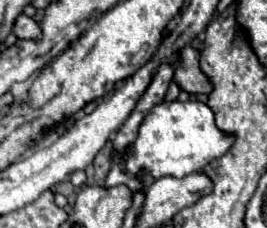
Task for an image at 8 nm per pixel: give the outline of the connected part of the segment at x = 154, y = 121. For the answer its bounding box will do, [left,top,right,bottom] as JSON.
[124,100,234,178]

